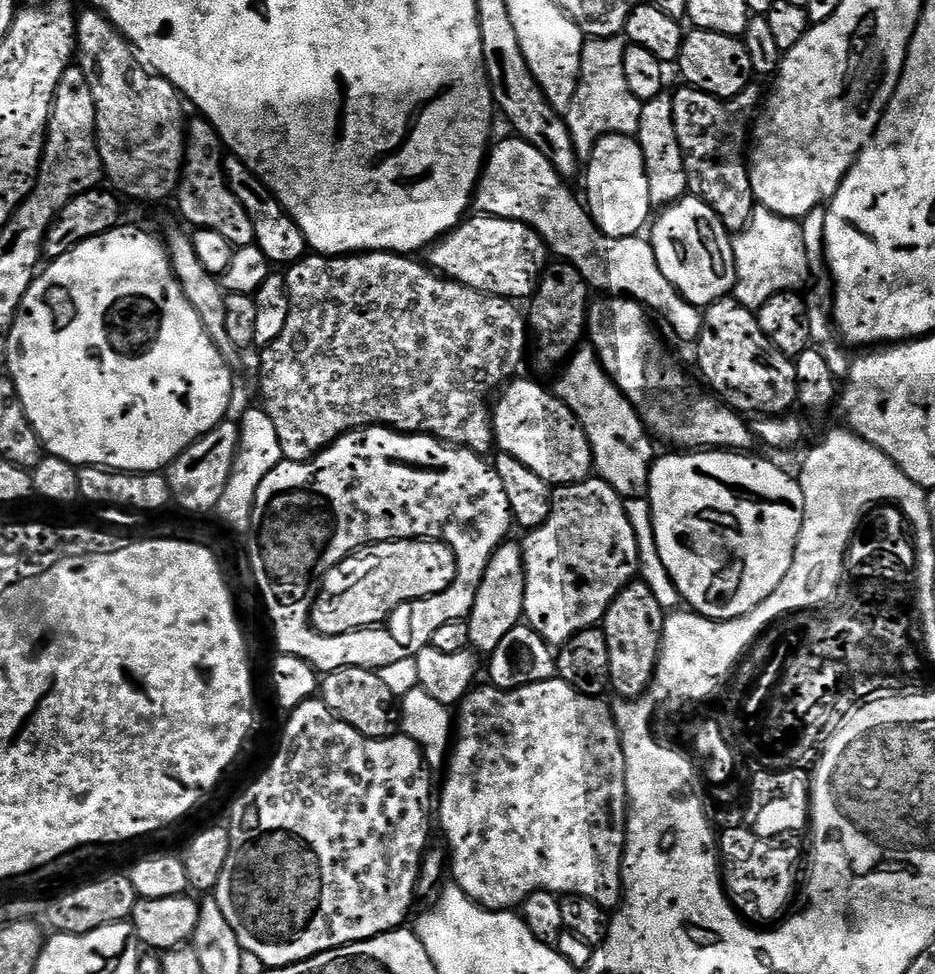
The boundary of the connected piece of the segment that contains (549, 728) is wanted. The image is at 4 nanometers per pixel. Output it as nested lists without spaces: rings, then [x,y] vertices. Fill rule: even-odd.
[[[562,679],[547,680],[546,682],[534,682],[530,686],[522,686],[521,688],[511,688],[510,690],[502,690],[491,686],[473,687],[472,691],[460,701],[458,705],[458,715],[454,720],[454,743],[450,749],[450,755],[446,761],[446,773],[448,777],[444,780],[444,789],[438,792],[438,812],[440,808],[440,828],[444,831],[443,843],[446,845],[447,855],[450,857],[450,876],[451,879],[463,890],[469,900],[473,900],[475,904],[481,904],[484,908],[489,908],[495,912],[506,912],[516,910],[523,905],[524,900],[530,894],[535,892],[555,892],[560,896],[585,896],[594,902],[598,902],[602,907],[615,910],[620,907],[622,897],[624,895],[624,885],[622,877],[624,875],[624,833],[628,831],[628,767],[626,766],[626,758],[622,750],[622,738],[620,731],[616,725],[616,717],[611,707],[607,708],[605,702],[598,696],[587,696],[578,690],[574,690],[574,686],[570,686]]]

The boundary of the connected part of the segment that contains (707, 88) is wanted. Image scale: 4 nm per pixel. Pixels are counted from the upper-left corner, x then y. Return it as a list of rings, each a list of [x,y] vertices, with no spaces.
[[[701,28],[689,31],[685,35],[678,67],[680,67],[681,74],[684,75],[683,83],[685,85],[723,100],[729,100],[742,94],[742,90],[749,88],[754,80],[750,50],[746,50],[741,37],[707,32]]]

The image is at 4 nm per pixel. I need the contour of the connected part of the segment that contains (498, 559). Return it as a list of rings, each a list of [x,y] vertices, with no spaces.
[[[505,542],[494,550],[490,558],[490,566],[486,566],[486,574],[482,578],[482,586],[478,586],[478,598],[474,598],[474,610],[468,615],[468,629],[470,630],[469,645],[477,653],[487,654],[514,630],[524,620],[524,599],[526,598],[526,574],[524,573],[524,550],[519,543]]]

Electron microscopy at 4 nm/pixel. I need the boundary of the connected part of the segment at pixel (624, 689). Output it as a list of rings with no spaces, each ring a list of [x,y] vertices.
[[[633,582],[625,586],[610,602],[602,627],[606,638],[606,650],[610,650],[611,691],[624,700],[637,699],[648,690],[648,683],[656,674],[656,663],[660,660],[660,643],[664,637],[666,609],[658,604],[650,586]]]

